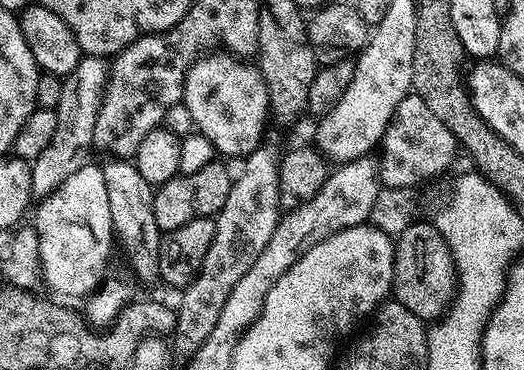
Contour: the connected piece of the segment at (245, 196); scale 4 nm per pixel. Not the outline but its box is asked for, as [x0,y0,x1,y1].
[176,189,281,349]

